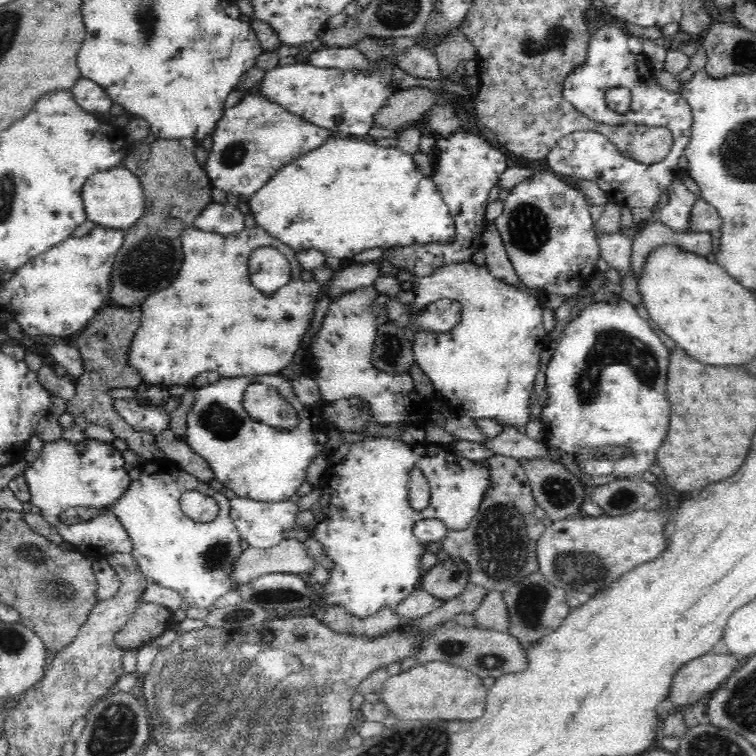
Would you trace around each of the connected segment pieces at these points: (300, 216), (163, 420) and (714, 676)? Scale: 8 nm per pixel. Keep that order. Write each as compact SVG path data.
M337 136L328 140L320 148L312 150L309 154L302 156L300 159L282 166L280 170L272 176L266 183L266 186L260 187L248 200L250 213L248 219L251 223L264 229L270 233L274 238L286 244L296 252L305 251L308 249L320 250L327 256L332 263L344 263L351 260L356 254L360 254L362 250L368 248L382 248L386 251L390 248L398 246L412 246L428 243L447 243L455 237L456 224L450 215L449 206L443 201L440 190L436 188L436 183L432 181L432 177L425 176L414 161L413 155L401 150L399 146L386 148L386 146L379 146L378 143L370 144L366 138L344 137Z
M135 397L116 398L114 409L134 430L157 435L170 428L170 413L162 410L160 405L139 404Z
M706 653L688 661L674 673L667 701L674 706L705 701L733 673L739 658Z

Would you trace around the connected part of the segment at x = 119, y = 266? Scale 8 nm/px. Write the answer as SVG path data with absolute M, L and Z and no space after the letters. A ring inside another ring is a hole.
M192 138L156 139L151 144L142 146L138 152L127 152L122 164L140 179L144 191L145 212L134 226L126 229L124 246L120 248L111 270L109 297L117 305L139 307L150 294L168 288L179 273L183 260L181 234L184 230L193 228L196 216L199 216L212 203L211 190L213 186L204 167L196 160L194 152L196 152L197 146L196 141Z

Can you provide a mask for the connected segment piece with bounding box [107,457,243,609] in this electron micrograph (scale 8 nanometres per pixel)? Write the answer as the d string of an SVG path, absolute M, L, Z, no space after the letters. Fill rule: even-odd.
M165 457L160 460L144 462L139 478L130 483L128 490L118 501L107 508L107 512L115 514L128 531L133 546L132 556L136 559L140 571L146 578L151 578L159 586L178 591L180 595L184 595L182 599L190 607L208 609L220 598L223 598L223 595L238 589L231 578L231 573L243 550L240 547L240 533L229 515L230 507L230 499L223 493L211 488L208 483L202 482L199 478L184 472L176 463ZM187 490L203 492L217 500L219 511L214 520L196 522L182 513L181 494Z

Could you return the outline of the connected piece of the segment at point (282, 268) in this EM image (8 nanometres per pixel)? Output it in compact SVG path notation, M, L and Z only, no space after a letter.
M271 246L255 248L249 256L251 283L266 296L272 296L282 288L291 277L289 260Z

